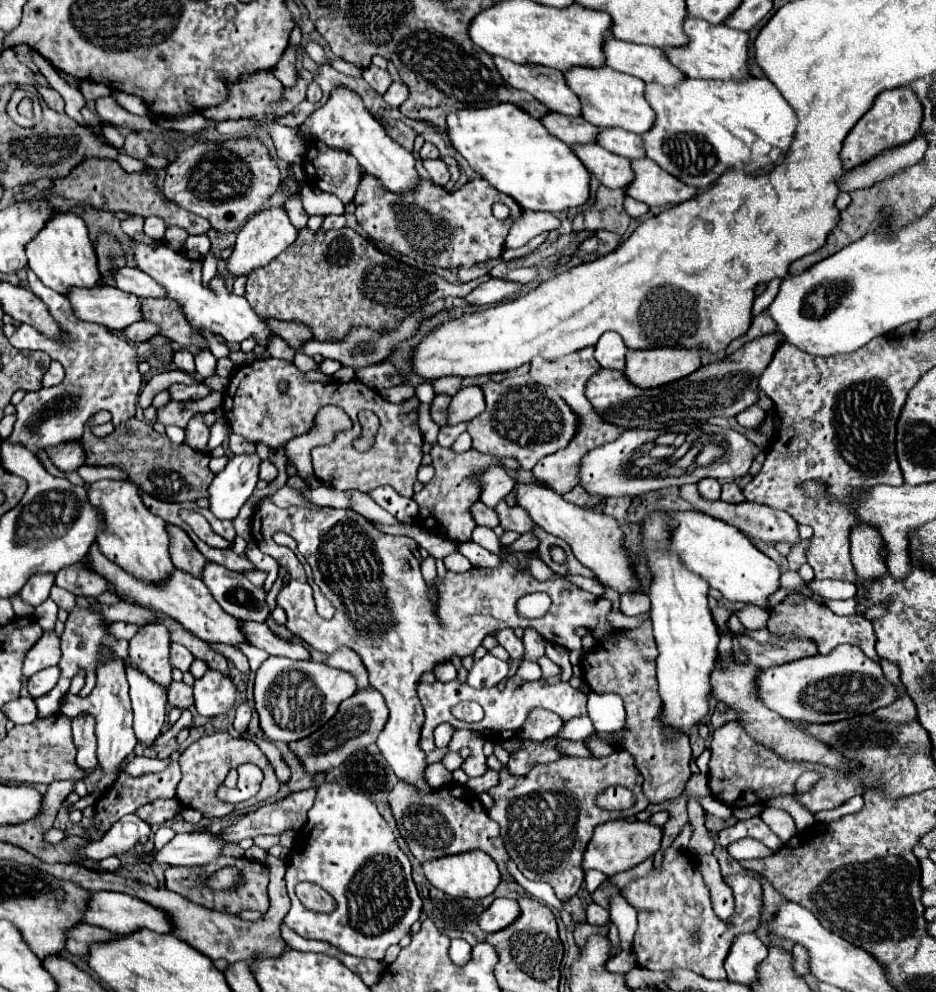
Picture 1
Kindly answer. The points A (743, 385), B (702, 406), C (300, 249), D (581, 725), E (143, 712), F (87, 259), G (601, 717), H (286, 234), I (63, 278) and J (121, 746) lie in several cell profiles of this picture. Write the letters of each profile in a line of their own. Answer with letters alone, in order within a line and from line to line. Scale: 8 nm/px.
A B
C
D
E
F I
G
H
J

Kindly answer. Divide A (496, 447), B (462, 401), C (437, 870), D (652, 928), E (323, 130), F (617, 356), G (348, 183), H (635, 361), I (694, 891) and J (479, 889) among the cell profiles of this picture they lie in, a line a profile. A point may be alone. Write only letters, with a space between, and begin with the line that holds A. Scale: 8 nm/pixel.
A
B
C J
D I
E
F
G
H

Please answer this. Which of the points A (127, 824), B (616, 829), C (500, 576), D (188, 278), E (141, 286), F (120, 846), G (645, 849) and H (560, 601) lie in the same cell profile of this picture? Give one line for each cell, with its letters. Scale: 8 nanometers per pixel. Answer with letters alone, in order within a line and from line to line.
A F
B G
C H
D
E

